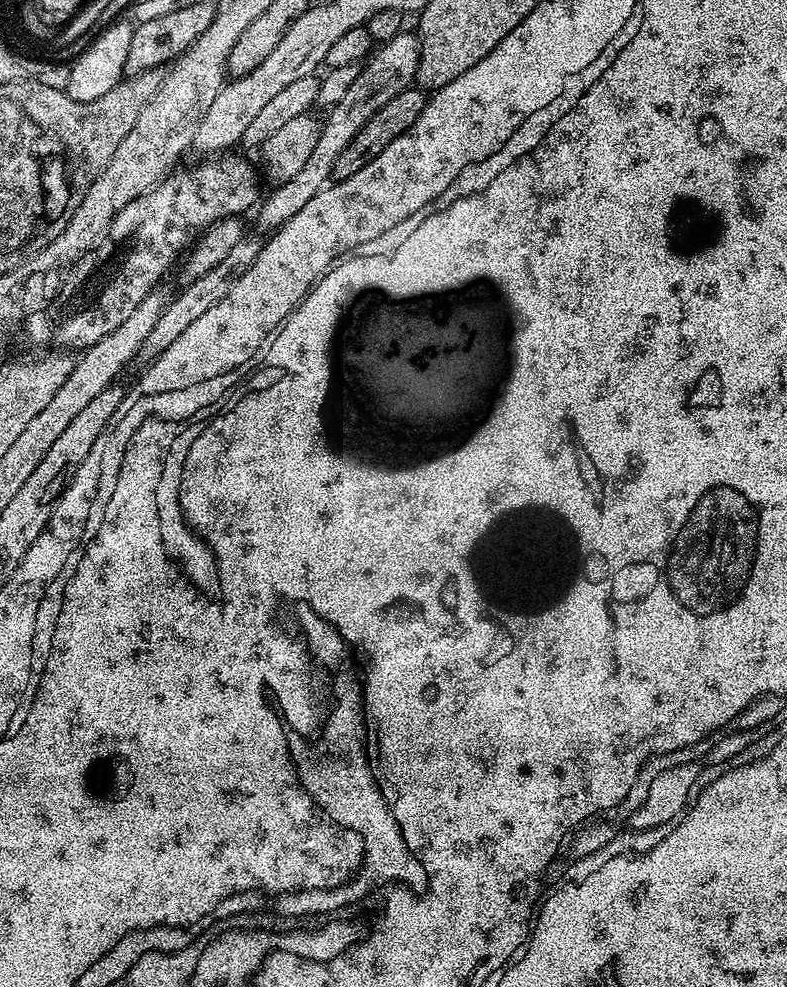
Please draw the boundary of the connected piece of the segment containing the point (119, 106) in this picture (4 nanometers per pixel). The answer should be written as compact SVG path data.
M151 68L137 76L130 76L120 81L102 98L94 98L94 102L74 102L63 87L46 86L36 79L36 96L12 96L12 100L20 100L44 128L52 128L52 132L60 132L64 140L72 140L72 148L84 156L84 168L96 172L112 155L114 147L122 146L126 134L134 130L134 122L141 110L154 98L158 87L157 69Z

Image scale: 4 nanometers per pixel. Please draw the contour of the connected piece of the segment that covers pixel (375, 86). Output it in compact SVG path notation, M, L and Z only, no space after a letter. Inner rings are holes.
M403 30L389 42L381 43L370 55L368 61L361 67L356 81L349 87L347 93L335 106L328 111L328 118L321 125L318 143L304 164L302 170L294 178L279 183L269 195L261 201L257 209L256 220L260 229L266 234L271 233L316 196L332 177L334 163L342 151L361 132L362 126L370 120L392 98L411 87L416 80L417 66L420 61L419 37L412 31Z

